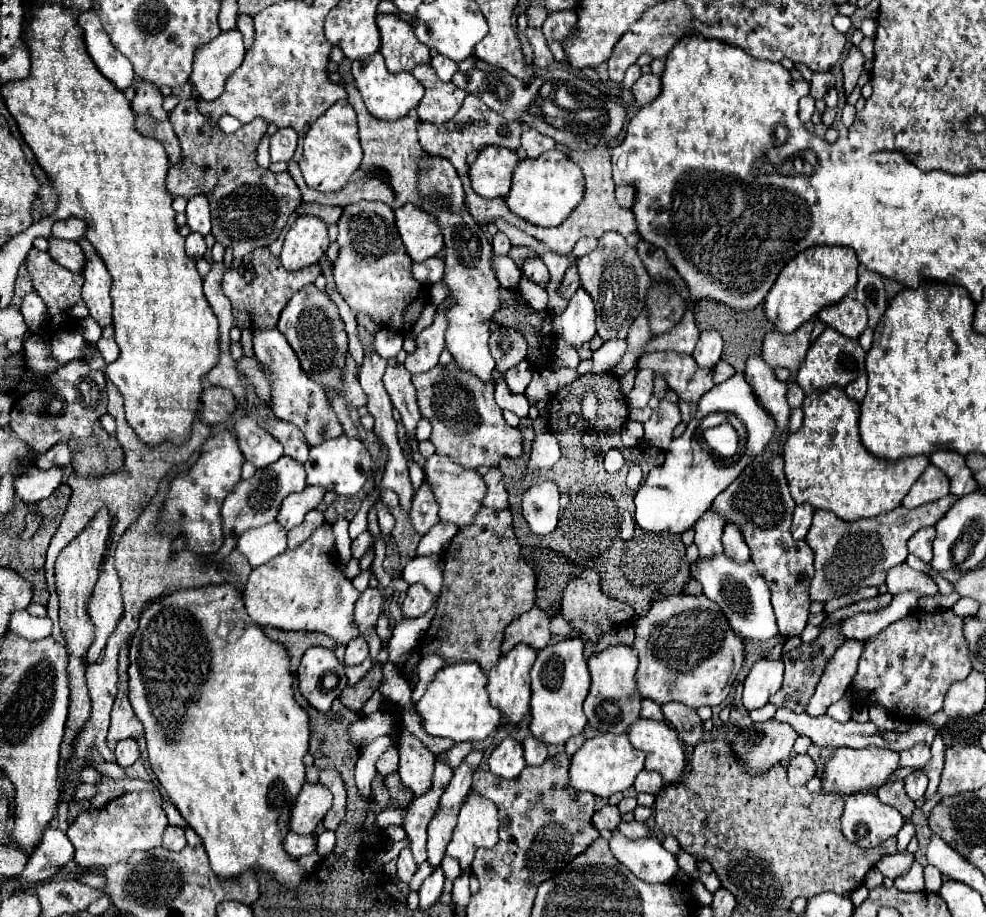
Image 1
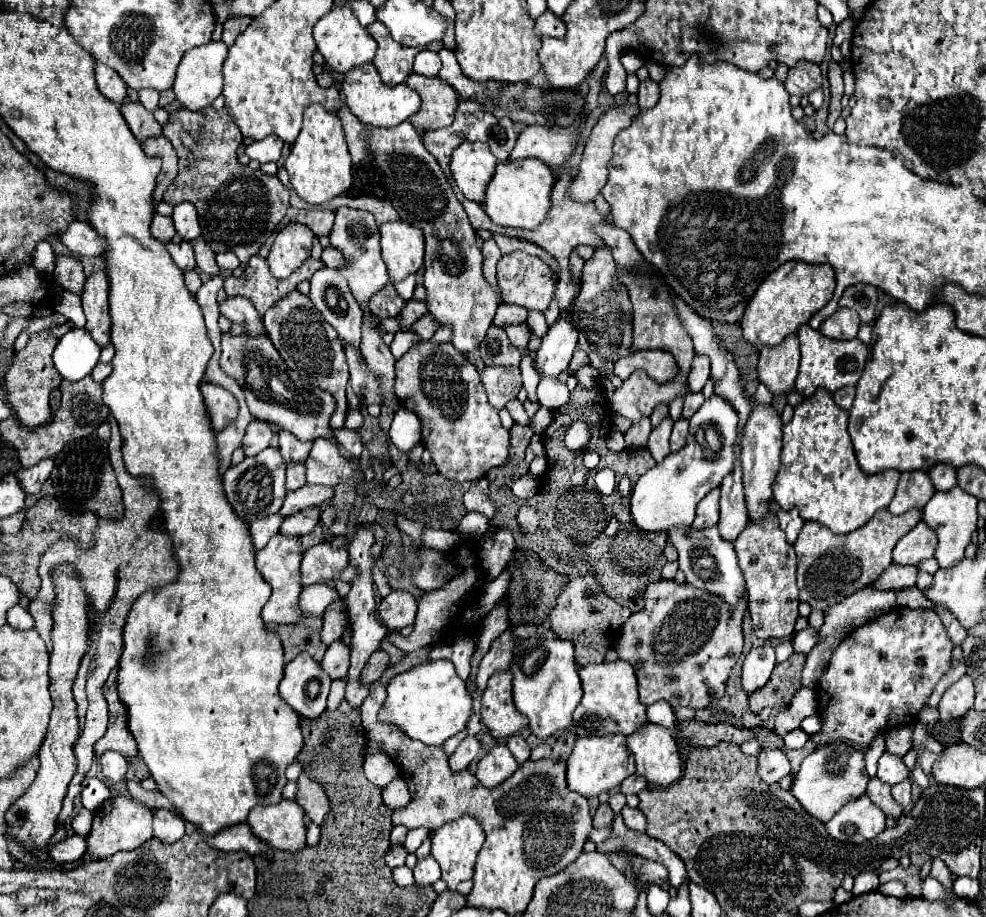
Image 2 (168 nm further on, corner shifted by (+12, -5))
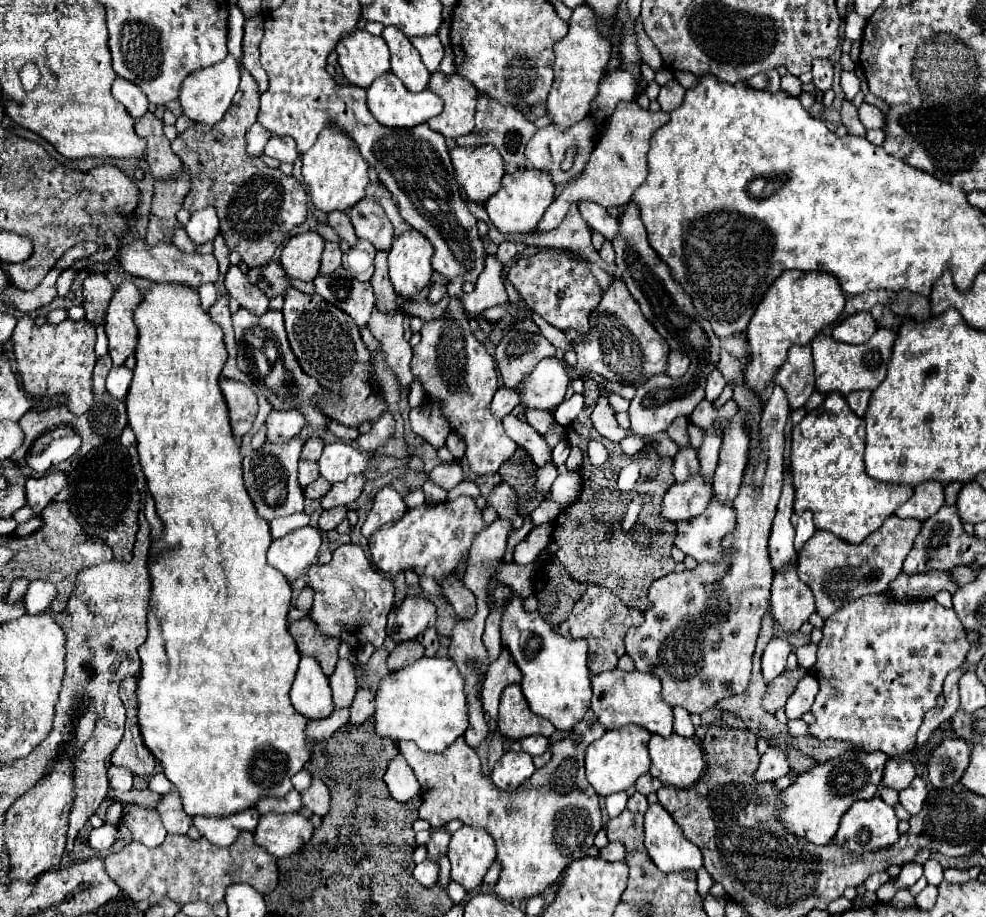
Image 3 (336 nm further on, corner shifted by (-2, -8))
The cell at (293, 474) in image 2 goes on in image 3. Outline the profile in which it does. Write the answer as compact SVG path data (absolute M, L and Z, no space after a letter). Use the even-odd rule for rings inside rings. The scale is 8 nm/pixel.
M318 477L308 487L304 487L304 497L306 499L320 499L328 489L330 489L330 483L326 483L324 477Z

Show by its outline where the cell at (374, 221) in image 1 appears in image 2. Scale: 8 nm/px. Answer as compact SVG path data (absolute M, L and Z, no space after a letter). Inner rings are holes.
M338 208L336 222L330 232L330 244L342 250L344 258L348 260L348 266L342 268L340 272L348 280L350 290L360 304L366 304L372 298L372 294L376 294L388 284L388 272L386 272L386 266L382 262L382 252L380 252L380 232L370 212L354 210L354 208Z

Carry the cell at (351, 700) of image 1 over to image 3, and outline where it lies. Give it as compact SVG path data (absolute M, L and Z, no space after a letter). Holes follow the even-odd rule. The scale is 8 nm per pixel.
M404 641L400 645L396 645L396 649L390 653L388 657L388 665L392 665L392 671L398 671L398 669L404 669L408 667L410 663L414 663L416 659L420 659L424 655L424 649L418 641Z

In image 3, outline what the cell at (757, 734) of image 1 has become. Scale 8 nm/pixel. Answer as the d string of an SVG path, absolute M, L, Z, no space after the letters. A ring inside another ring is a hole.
M806 675L806 679L802 679L802 683L798 683L794 695L790 695L790 699L786 701L786 717L792 719L800 719L804 713L808 713L812 709L812 703L818 695L820 687L816 677Z

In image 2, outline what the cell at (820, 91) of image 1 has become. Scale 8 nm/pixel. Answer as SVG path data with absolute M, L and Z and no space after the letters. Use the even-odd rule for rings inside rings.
M800 60L800 64L792 66L788 72L788 80L784 82L786 90L796 96L806 96L814 88L822 86L822 74L818 64L810 64L806 60Z

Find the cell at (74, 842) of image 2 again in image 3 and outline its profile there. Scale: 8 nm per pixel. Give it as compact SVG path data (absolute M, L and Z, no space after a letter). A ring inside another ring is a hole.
M102 825L100 829L94 829L90 833L90 839L88 839L88 845L98 851L98 853L106 853L110 851L110 847L116 843L116 833L118 829L112 827L112 825Z

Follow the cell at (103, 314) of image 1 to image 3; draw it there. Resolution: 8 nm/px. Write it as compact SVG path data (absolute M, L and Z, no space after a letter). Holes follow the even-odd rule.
M124 281L112 295L106 313L106 335L110 341L110 357L114 365L122 365L128 355L136 349L136 325L132 321L132 311L140 303L140 291L132 281Z

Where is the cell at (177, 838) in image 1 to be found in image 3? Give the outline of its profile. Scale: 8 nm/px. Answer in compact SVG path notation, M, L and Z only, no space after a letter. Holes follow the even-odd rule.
M170 791L168 795L164 795L160 799L156 811L160 813L162 823L164 823L168 833L172 833L172 835L186 835L188 833L188 829L192 825L192 817L186 815L178 793Z

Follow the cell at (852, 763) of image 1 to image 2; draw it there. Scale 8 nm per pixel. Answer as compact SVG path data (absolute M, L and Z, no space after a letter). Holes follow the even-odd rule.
M832 744L832 746L816 748L808 758L802 760L800 770L790 786L790 792L810 816L826 824L846 802L856 800L866 792L868 780L870 778L864 768L864 752L848 744ZM842 762L844 762L844 770L840 766Z

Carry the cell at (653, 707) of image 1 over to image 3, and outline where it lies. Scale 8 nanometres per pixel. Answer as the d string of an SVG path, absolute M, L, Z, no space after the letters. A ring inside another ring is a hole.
M674 707L674 731L678 735L684 735L684 737L692 737L694 735L690 713L686 709L682 709L682 707Z

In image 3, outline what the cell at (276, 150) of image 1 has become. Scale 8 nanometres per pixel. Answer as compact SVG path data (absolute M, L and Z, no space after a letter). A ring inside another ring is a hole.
M270 137L270 141L264 147L264 155L284 163L294 163L294 159L298 157L298 151L292 137Z

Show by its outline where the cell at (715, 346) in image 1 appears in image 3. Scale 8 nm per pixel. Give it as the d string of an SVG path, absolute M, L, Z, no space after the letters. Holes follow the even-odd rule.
M714 369L710 375L708 375L708 381L706 381L706 399L708 401L716 401L718 395L722 393L726 381L722 377L722 373L718 369Z

